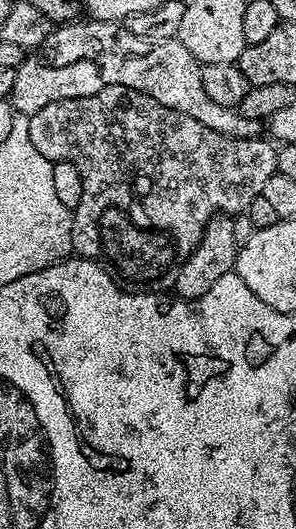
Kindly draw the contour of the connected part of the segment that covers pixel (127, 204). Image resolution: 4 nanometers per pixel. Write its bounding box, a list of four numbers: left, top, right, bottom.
[27,86,279,294]

